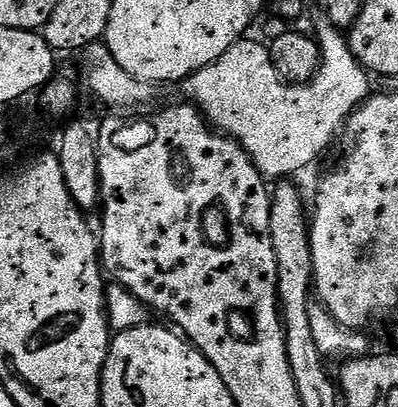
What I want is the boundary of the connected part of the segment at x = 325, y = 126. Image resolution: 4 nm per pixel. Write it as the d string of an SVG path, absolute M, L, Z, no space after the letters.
M324 17L319 18L316 23L316 38L318 46L322 48L322 64L318 66L318 71L309 83L283 81L274 64L271 48L265 42L257 43L250 38L239 39L230 46L228 53L224 53L224 57L190 76L189 98L193 106L205 115L206 122L211 127L230 136L246 150L256 169L260 169L260 173L266 176L267 180L282 181L287 177L294 177L297 171L304 170L309 163L316 162L329 149L330 142L337 135L339 138L352 112L370 98L371 76L352 53L350 40L344 34L343 28L332 25L332 21Z

